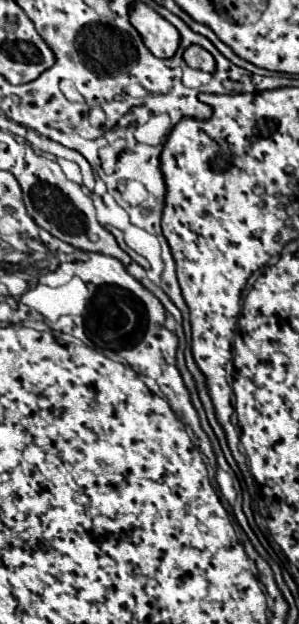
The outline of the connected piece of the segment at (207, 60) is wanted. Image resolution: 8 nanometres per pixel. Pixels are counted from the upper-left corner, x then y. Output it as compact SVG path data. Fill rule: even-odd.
M189 45L183 53L183 61L193 69L203 69L203 71L213 71L215 69L213 55L199 45Z

